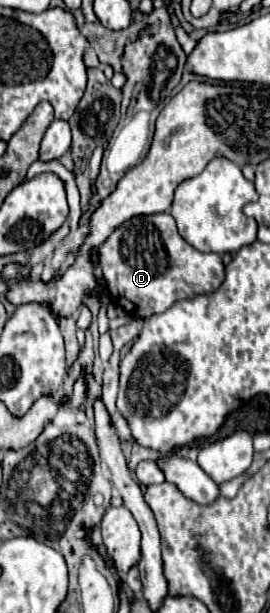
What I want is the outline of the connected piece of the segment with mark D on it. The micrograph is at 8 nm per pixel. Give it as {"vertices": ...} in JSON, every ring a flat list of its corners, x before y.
{"vertices":[[169,212,137,216,119,226,101,246,101,268,109,282,111,300,135,318,147,318,169,310,177,300,213,292,225,278,221,256,189,246,179,236,175,218]]}

